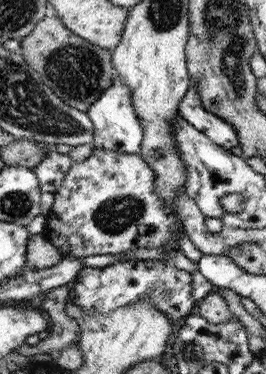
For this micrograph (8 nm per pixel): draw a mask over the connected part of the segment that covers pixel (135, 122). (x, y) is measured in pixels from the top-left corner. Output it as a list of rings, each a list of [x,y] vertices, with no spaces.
[[[116,77],[110,89],[87,111],[87,115],[94,123],[94,139],[90,143],[92,147],[132,154],[139,153],[139,149],[142,148],[142,142],[144,141],[145,127],[140,117],[137,117],[137,112],[133,109],[129,88],[127,84]]]

